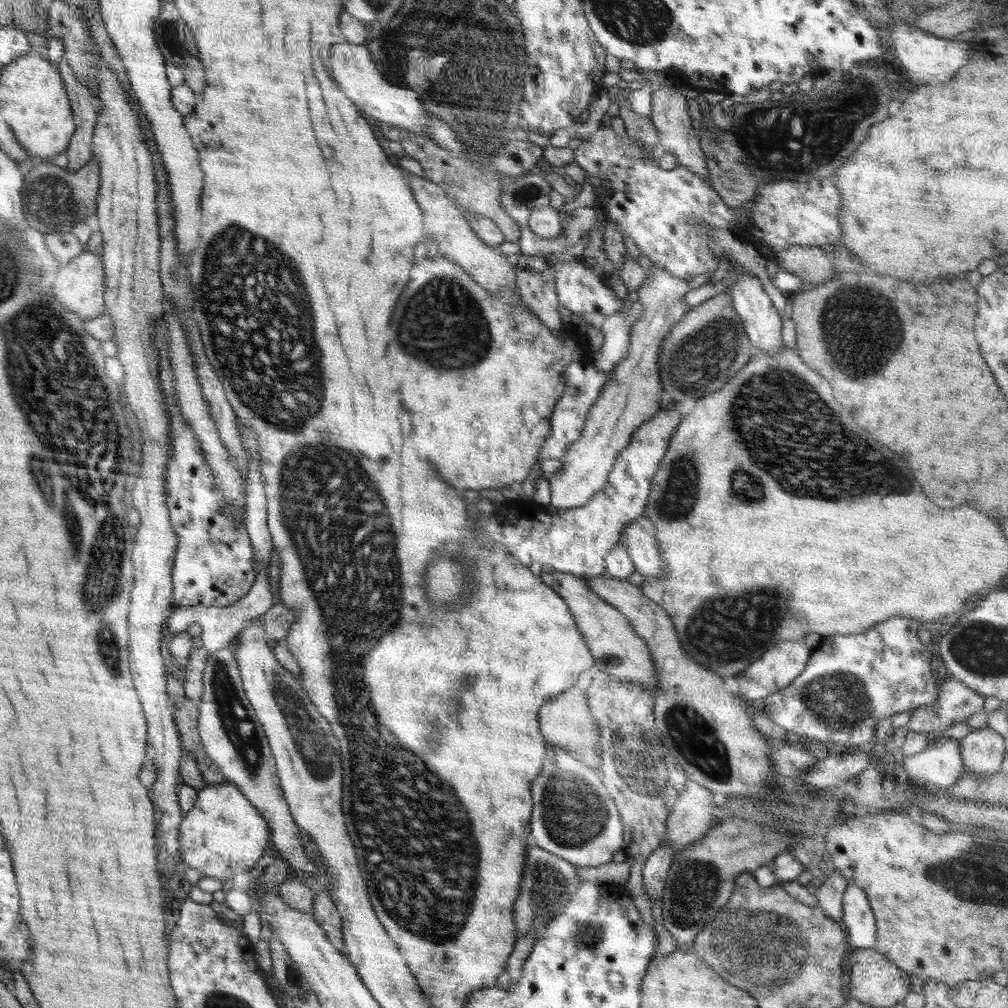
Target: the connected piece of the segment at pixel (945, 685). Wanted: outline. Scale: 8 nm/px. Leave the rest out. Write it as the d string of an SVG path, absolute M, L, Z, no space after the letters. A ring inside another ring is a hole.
M947 677L939 682L938 688L938 698L936 698L936 701L931 706L913 710L914 713L910 722L901 733L915 731L916 733L928 733L931 737L938 736L948 730L953 724L966 721L973 714L978 713L984 708L985 697L968 688L961 680Z

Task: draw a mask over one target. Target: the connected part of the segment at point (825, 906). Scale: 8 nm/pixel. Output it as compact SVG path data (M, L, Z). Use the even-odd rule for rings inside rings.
M838 869L828 873L827 878L820 887L817 887L815 893L818 898L818 907L822 912L831 919L839 921L843 915L843 896L844 891L848 887L844 876L840 874Z

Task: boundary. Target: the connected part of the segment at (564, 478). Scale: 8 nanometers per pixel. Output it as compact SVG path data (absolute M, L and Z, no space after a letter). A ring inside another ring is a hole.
M654 263L650 266L650 271L647 271L644 283L637 291L638 302L644 306L644 311L634 321L634 325L630 329L628 353L608 373L608 384L602 387L602 392L600 392L598 399L594 401L594 405L590 407L590 411L586 415L585 430L582 431L581 437L566 449L566 453L560 459L562 467L548 479L552 506L558 509L581 507L588 504L598 492L604 490L608 484L607 478L613 464L616 462L618 453L627 448L633 432L661 410L660 400L662 400L664 394L662 383L660 383L660 367L658 367L660 344L664 342L664 338L672 330L672 326L691 309L690 305L684 301L684 297L691 292L688 283L689 280L686 277L674 277L670 275L670 272L654 265Z

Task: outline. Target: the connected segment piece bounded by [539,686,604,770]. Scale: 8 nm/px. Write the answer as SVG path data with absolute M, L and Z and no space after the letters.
M570 687L540 708L539 730L548 746L556 744L556 747L562 747L564 750L578 752L580 760L596 770L596 766L600 764L600 752L604 750L600 750L598 730L594 728L597 728L597 723L588 712L587 690L580 687Z

